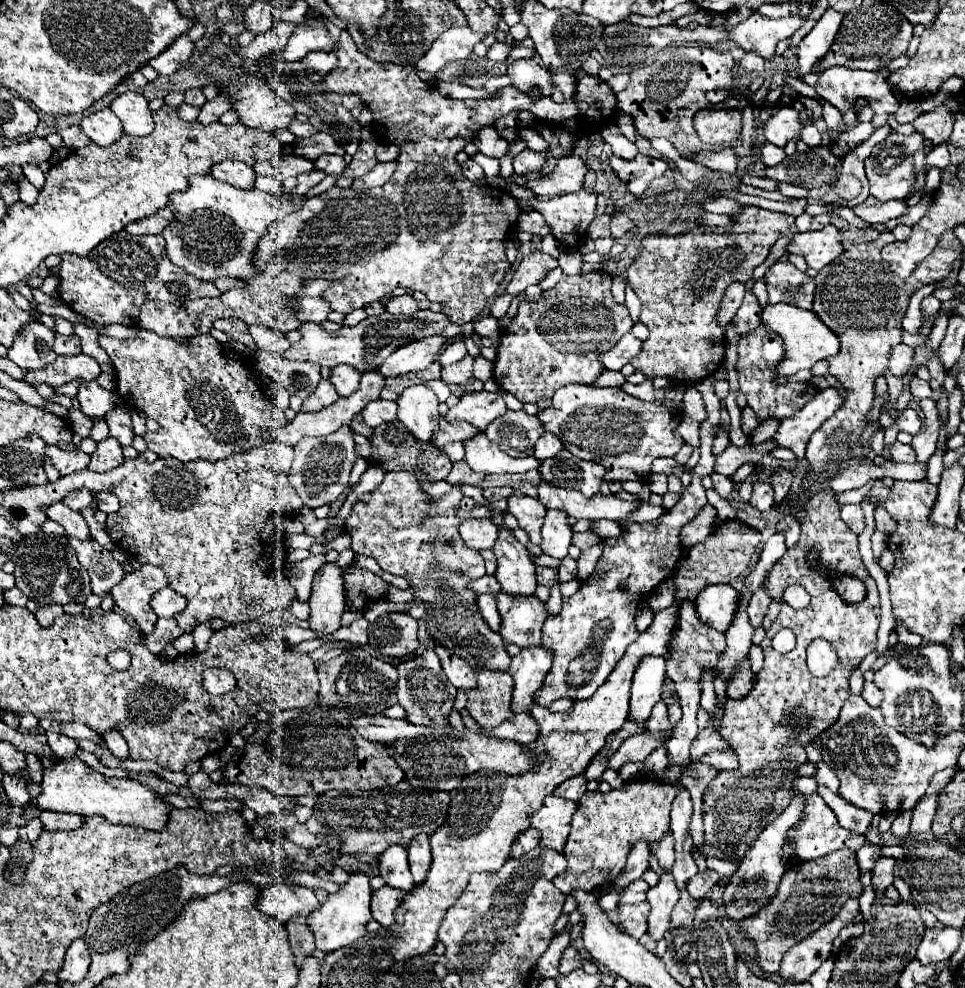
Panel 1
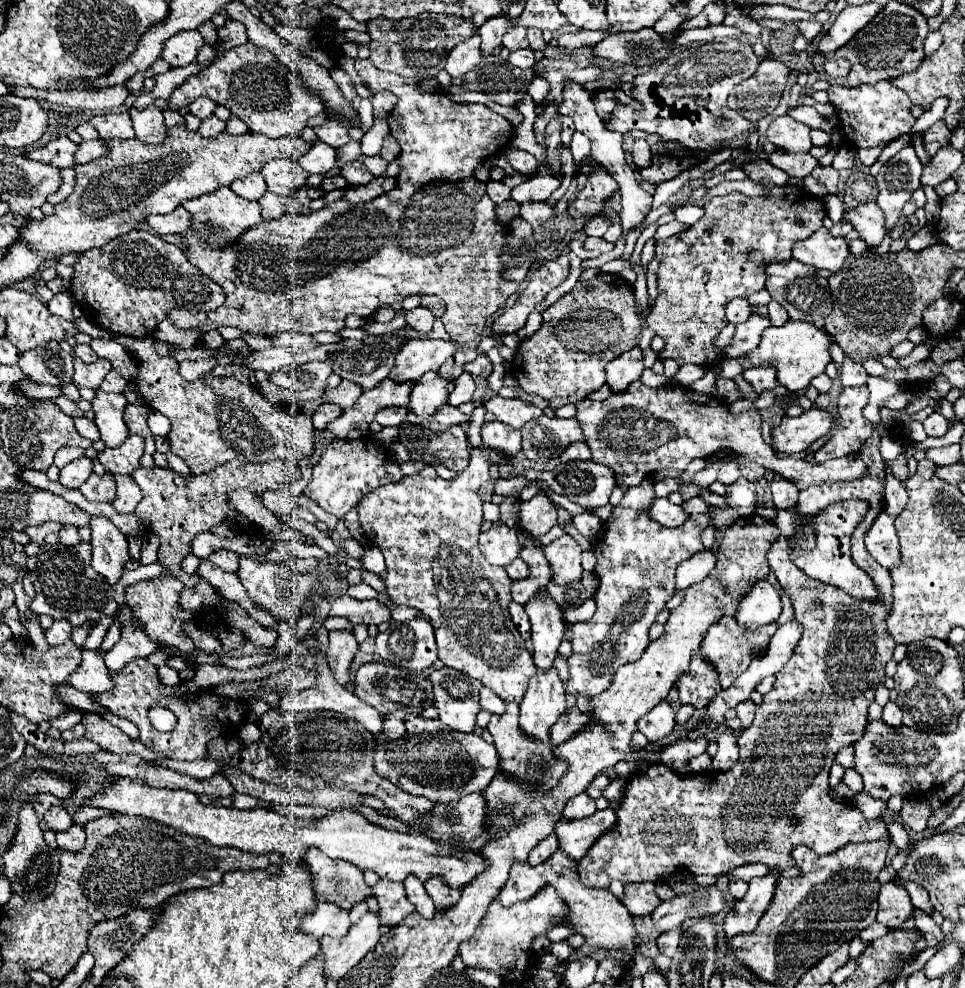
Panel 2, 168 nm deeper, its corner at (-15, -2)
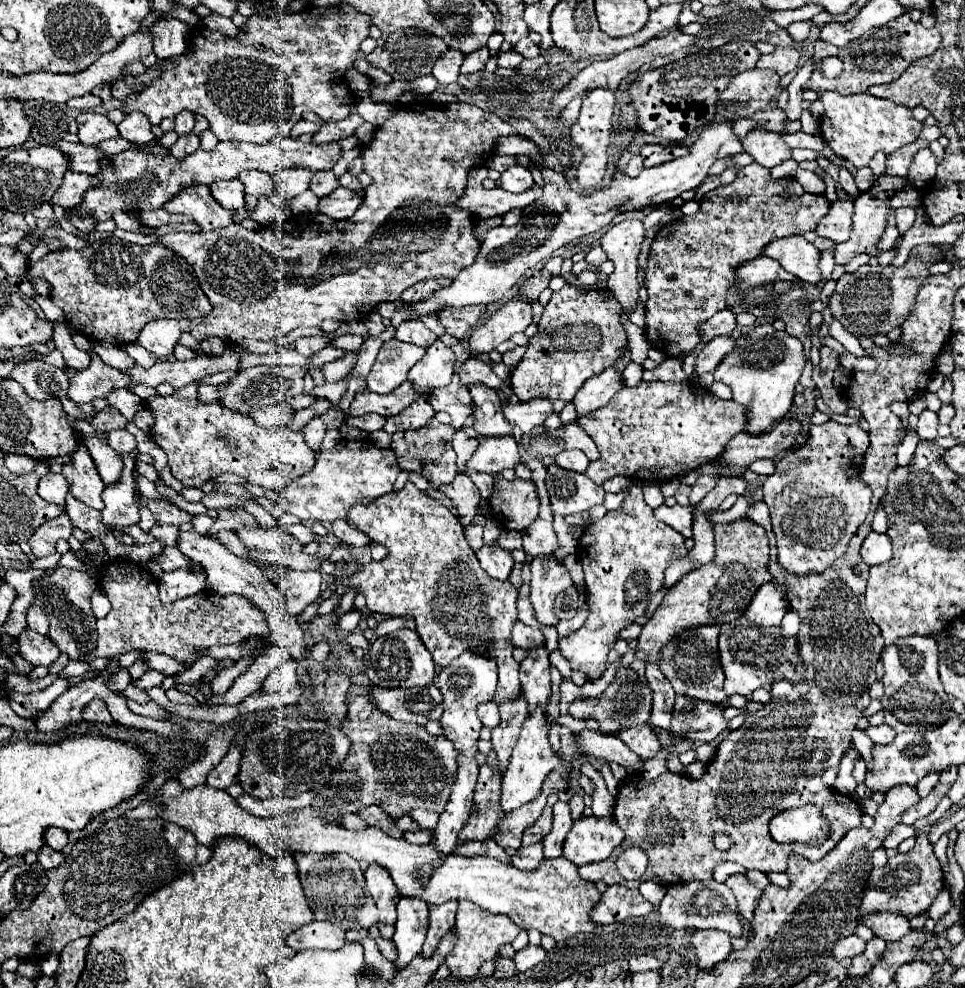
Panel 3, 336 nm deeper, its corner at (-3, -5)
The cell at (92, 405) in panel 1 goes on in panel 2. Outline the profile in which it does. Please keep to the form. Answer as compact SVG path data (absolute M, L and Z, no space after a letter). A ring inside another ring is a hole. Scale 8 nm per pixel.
M96 390L96 396L92 400L92 410L96 414L94 422L100 430L100 440L108 448L116 448L124 444L128 438L128 428L122 420L126 408L126 398L122 394L108 394L102 390Z

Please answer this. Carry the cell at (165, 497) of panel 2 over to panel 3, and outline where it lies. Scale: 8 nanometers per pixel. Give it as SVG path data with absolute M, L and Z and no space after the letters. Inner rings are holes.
M136 495L134 499L138 507L150 509L152 515L156 517L156 523L160 525L182 525L182 523L190 523L194 517L188 511L176 507L172 501L166 501L166 499L148 499L142 495Z

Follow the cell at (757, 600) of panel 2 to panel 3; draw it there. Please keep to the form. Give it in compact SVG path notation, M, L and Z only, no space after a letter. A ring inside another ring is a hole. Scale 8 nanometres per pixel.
M764 583L760 585L750 605L746 607L744 617L758 627L772 627L772 625L780 625L786 609L788 603L786 599L780 597L776 587L772 583Z

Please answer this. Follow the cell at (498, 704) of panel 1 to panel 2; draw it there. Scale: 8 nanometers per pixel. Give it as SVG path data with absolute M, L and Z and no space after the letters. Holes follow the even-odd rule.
M508 702L506 704L506 714L492 716L492 720L488 724L488 732L492 734L494 746L496 746L498 756L500 756L500 768L502 768L504 774L510 774L510 776L514 776L518 780L524 780L524 782L540 782L540 780L536 780L536 776L540 776L540 774L534 774L534 772L544 768L546 774L542 776L542 784L544 784L542 790L550 792L554 788L554 784L558 784L558 778L564 776L564 772L568 770L568 764L564 764L564 760L560 760L560 758L554 758L552 748L548 744L526 738L518 728L518 718L520 718L518 704Z

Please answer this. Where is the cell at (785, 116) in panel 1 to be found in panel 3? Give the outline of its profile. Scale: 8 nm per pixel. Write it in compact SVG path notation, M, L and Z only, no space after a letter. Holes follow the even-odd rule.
M766 129L750 131L746 139L742 141L742 145L746 153L750 153L754 161L766 169L776 167L792 157L792 149L784 143L782 135L774 131L766 131Z

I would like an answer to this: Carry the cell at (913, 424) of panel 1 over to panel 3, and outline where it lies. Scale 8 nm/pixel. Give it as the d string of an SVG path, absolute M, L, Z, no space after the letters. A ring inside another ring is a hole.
M922 411L918 415L918 437L924 441L932 441L938 435L938 415L934 411Z

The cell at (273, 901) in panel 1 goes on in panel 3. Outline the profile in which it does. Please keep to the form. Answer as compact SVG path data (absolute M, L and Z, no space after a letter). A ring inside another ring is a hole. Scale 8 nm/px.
M312 921L288 937L288 945L302 949L338 949L344 943L344 929L328 921Z

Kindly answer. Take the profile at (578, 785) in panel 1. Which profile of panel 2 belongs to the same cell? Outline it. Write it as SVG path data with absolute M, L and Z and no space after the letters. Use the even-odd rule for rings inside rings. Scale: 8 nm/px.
M582 792L572 800L568 800L568 804L564 806L564 820L580 820L594 812L596 812L596 802Z

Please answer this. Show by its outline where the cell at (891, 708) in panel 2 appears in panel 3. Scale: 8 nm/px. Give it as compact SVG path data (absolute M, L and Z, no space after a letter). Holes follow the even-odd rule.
M882 723L882 725L868 725L866 727L866 735L872 739L872 743L884 745L884 743L890 743L896 733L894 733L894 729L890 725Z

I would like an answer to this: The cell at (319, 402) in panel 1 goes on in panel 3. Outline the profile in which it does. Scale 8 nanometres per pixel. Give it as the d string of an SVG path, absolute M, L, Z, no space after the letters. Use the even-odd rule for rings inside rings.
M314 417L314 419L310 419L310 421L306 423L306 427L304 427L302 431L304 431L304 439L306 439L308 447L310 447L312 451L320 451L318 445L320 445L320 441L322 441L322 437L324 437L324 431L326 431L324 421L322 421L320 417Z

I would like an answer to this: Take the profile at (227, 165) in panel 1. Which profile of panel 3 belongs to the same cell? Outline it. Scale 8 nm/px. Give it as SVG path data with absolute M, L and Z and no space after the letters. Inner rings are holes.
M230 179L230 181L216 181L210 185L210 191L214 195L214 199L226 207L226 209L244 209L246 201L244 201L244 185L238 179Z

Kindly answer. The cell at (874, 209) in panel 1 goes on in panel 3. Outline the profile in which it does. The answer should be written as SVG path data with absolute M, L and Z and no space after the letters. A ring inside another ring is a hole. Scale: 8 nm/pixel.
M852 199L834 201L830 205L828 215L818 223L816 233L820 237L832 239L834 243L846 241L850 237L850 231L852 231L852 211L854 211Z

